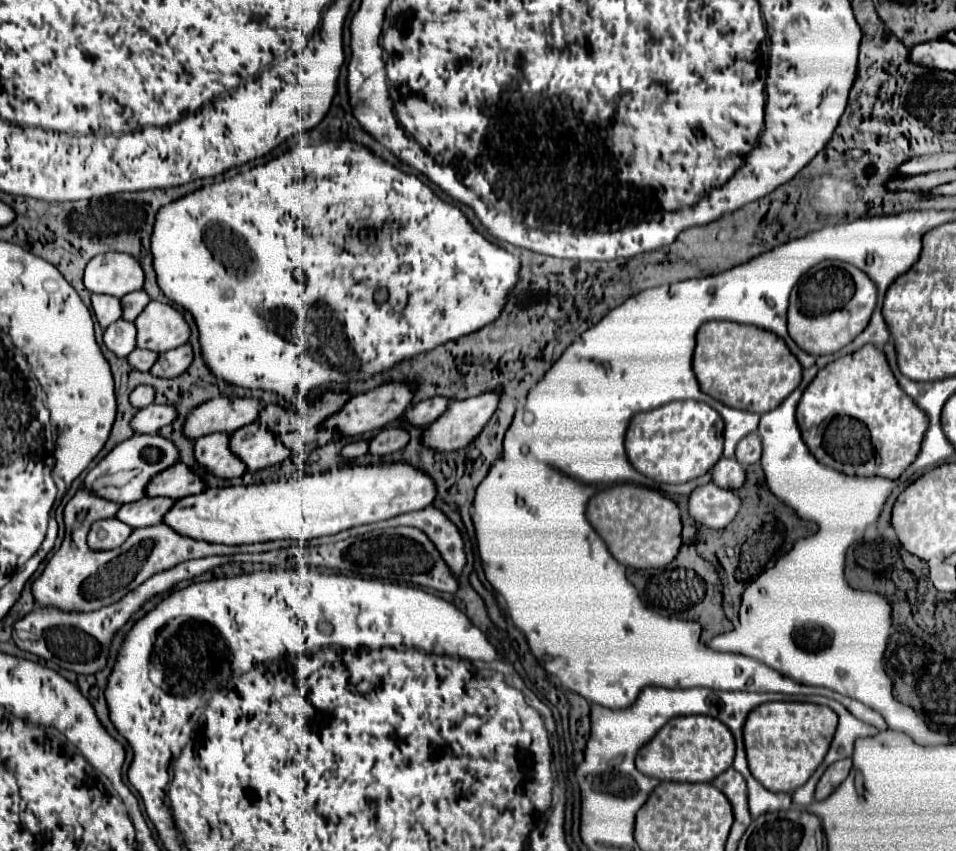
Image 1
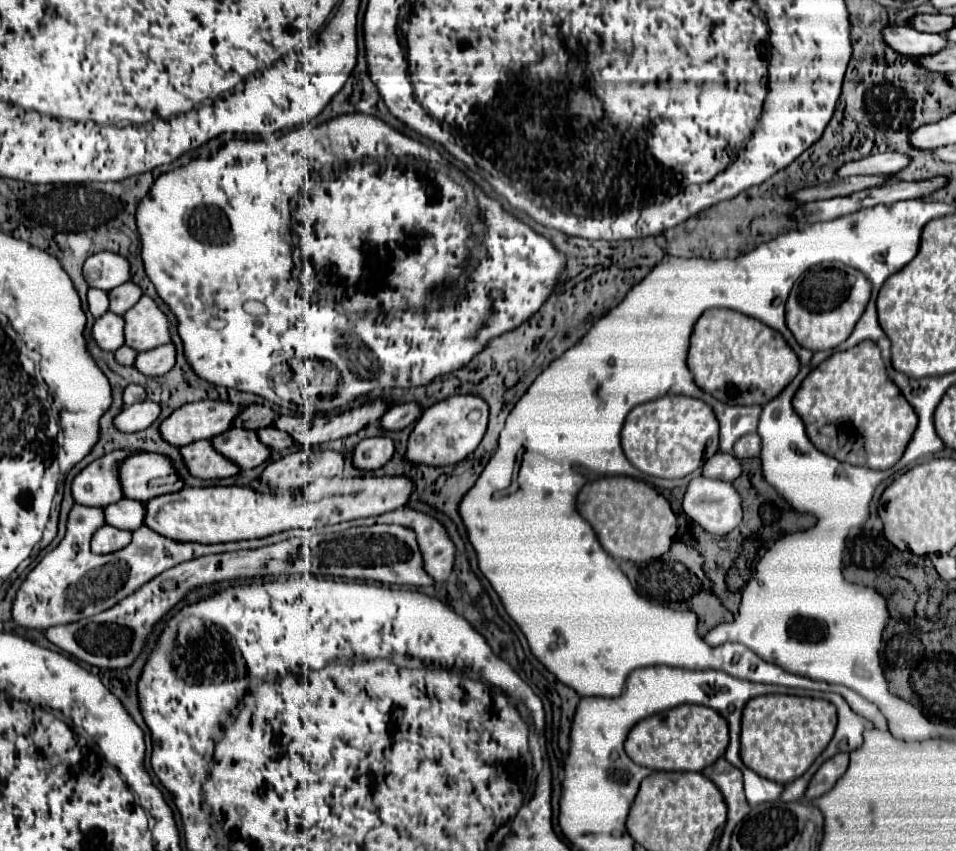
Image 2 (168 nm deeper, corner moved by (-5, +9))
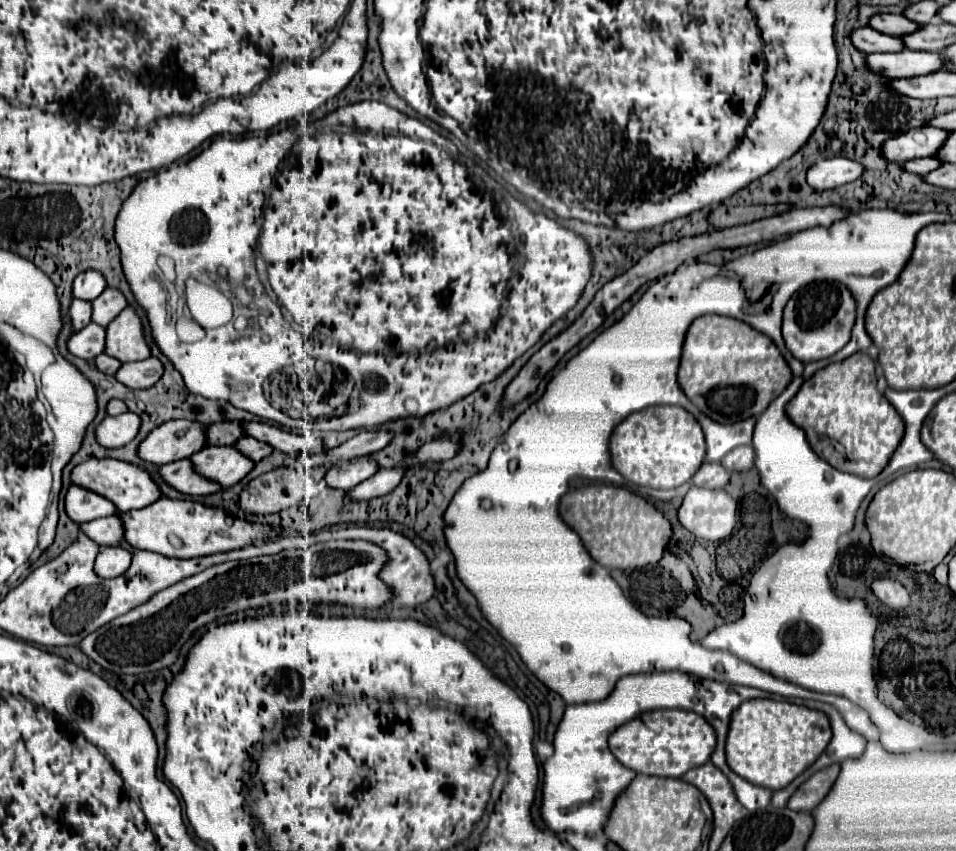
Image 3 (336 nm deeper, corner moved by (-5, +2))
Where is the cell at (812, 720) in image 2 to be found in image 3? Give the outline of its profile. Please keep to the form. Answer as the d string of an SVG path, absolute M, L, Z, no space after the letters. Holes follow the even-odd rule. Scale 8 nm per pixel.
M768 698L746 700L730 716L726 736L726 764L752 784L764 786L768 790L780 790L800 776L824 752L830 736L830 722L818 710Z

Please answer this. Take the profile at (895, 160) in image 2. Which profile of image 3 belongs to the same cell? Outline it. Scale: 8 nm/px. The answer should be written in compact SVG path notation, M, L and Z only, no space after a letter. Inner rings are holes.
M830 158L810 166L806 172L806 182L814 190L830 190L854 182L856 178L860 178L862 170L864 166L860 162L848 158Z

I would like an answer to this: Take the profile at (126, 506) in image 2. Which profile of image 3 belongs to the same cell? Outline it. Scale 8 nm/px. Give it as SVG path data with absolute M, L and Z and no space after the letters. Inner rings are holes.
M116 514L80 524L80 532L94 540L98 546L116 546L122 540L122 524Z

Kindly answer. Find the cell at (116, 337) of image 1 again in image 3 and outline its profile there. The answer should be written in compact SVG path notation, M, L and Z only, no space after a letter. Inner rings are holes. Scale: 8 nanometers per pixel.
M88 324L80 332L72 334L66 342L70 354L84 358L88 362L94 360L94 356L102 354L102 344L104 344L104 328L96 324Z

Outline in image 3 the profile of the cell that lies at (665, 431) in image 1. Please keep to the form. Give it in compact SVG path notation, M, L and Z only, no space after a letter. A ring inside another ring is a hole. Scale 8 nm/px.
M650 406L626 416L610 436L610 462L638 486L666 490L688 482L706 456L700 424L686 410L676 406Z

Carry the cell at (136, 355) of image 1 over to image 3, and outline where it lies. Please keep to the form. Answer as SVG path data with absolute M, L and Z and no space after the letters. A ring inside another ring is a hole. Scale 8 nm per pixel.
M98 354L98 356L94 358L94 366L96 366L100 372L104 372L104 374L114 374L114 372L120 368L120 362L114 360L112 356Z

